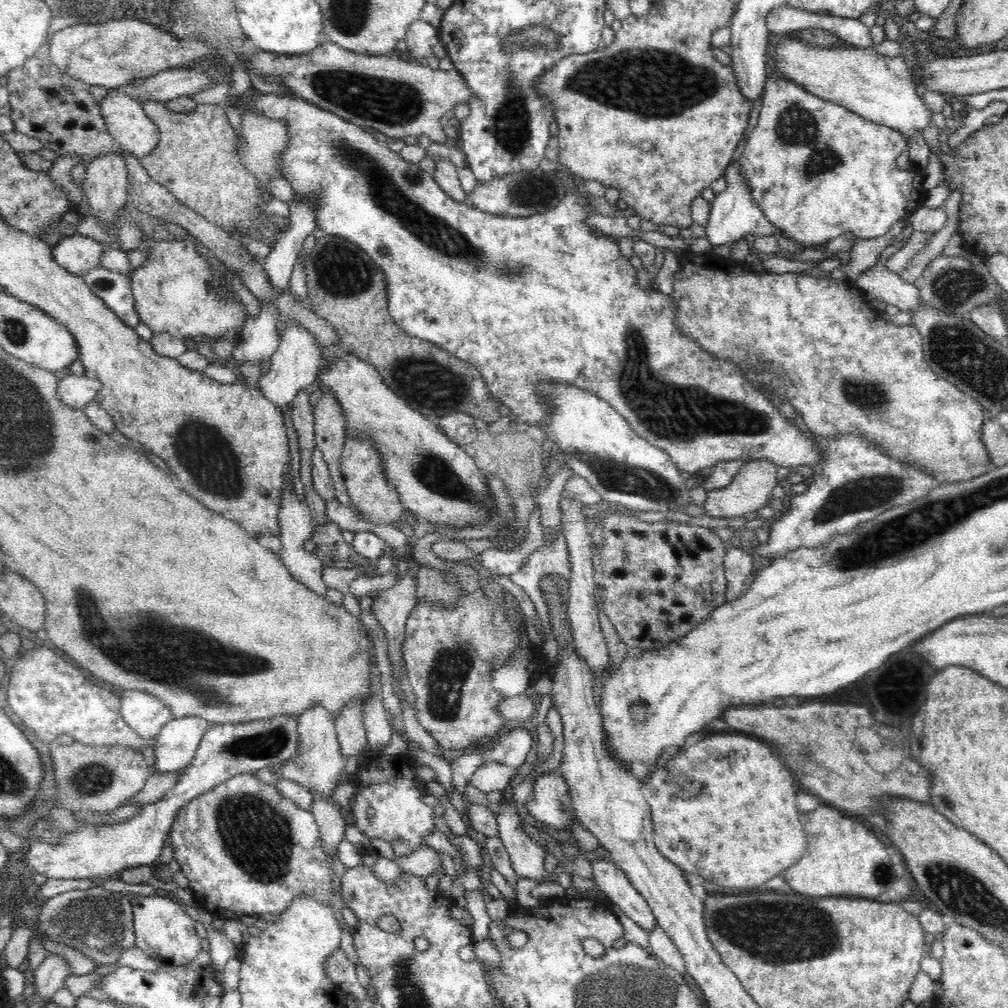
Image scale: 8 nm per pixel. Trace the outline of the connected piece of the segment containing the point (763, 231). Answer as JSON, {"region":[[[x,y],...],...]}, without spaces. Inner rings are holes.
{"region":[[[740,160],[731,162],[723,175],[728,183],[724,193],[717,194],[715,199],[710,203],[711,212],[707,225],[705,226],[705,233],[708,241],[712,244],[712,249],[724,244],[734,243],[740,241],[746,234],[754,234],[754,236],[780,236],[778,227],[772,225],[768,221],[768,217],[764,215],[762,207],[754,201],[754,197],[750,195],[751,189],[749,183],[743,176],[741,170]]]}

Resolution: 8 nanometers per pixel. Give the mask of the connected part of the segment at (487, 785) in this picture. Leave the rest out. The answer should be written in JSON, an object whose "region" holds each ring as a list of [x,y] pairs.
{"region":[[[486,762],[478,770],[474,770],[472,778],[469,780],[472,786],[482,790],[482,792],[501,791],[508,788],[508,784],[520,774],[523,769],[519,767],[509,767],[499,762]]]}

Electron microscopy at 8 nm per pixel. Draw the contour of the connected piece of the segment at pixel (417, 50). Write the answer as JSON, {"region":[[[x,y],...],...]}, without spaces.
{"region":[[[419,19],[408,26],[405,41],[407,44],[407,58],[418,63],[418,60],[430,56],[432,46],[438,44],[441,40],[438,37],[438,28]]]}

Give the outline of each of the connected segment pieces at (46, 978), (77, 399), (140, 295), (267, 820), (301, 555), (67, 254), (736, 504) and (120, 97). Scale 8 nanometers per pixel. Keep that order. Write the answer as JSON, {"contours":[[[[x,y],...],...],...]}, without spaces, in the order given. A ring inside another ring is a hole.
{"contours":[[[[48,956],[36,968],[31,977],[32,987],[36,987],[34,996],[52,1001],[52,996],[63,987],[64,980],[71,975],[68,963],[61,956]]],[[[68,375],[59,380],[58,397],[70,408],[82,412],[90,402],[94,402],[102,391],[103,383],[89,376]]],[[[159,242],[149,251],[146,262],[130,276],[140,322],[153,334],[166,332],[180,341],[187,337],[236,341],[249,315],[240,299],[223,294],[211,267],[192,242]]],[[[253,773],[236,774],[224,782],[214,786],[208,792],[197,796],[189,803],[186,803],[178,812],[175,822],[171,825],[171,845],[174,856],[181,867],[181,871],[187,877],[189,887],[191,888],[199,905],[208,909],[214,917],[223,920],[229,918],[242,918],[244,916],[259,916],[260,914],[282,914],[288,910],[294,898],[298,896],[309,896],[315,898],[318,902],[332,907],[334,904],[334,873],[336,872],[334,862],[331,862],[324,851],[324,841],[320,835],[320,827],[316,824],[316,817],[311,810],[301,809],[292,800],[285,798],[278,793],[275,785],[256,779]]],[[[291,469],[289,470],[287,482],[289,482],[289,485],[281,492],[277,516],[279,540],[281,542],[281,549],[278,555],[296,582],[304,585],[308,590],[316,592],[320,597],[327,597],[327,587],[323,581],[323,562],[315,554],[310,553],[311,536],[315,531],[312,510],[306,505],[306,502],[304,503],[298,499],[298,494],[296,494],[294,483],[292,482]]],[[[75,233],[62,238],[51,248],[54,260],[68,272],[83,277],[89,270],[100,265],[105,247],[87,236]]],[[[768,459],[744,462],[734,480],[726,488],[708,492],[706,502],[702,507],[705,508],[708,516],[725,519],[744,516],[746,512],[754,512],[759,508],[764,508],[768,499],[772,497],[774,486],[779,483],[780,476],[778,473],[780,470],[778,465]]],[[[108,89],[107,95],[100,103],[107,130],[120,149],[138,157],[140,160],[156,149],[160,140],[160,132],[156,124],[146,115],[142,104],[134,97],[117,89]]]]}

